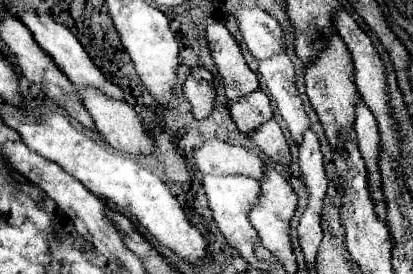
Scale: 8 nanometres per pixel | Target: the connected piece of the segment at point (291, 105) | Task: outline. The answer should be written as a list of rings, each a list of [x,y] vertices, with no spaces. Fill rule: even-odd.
[[[278,54],[270,60],[258,64],[258,72],[268,84],[270,96],[274,98],[282,118],[288,124],[288,130],[296,144],[302,144],[304,132],[310,128],[310,118],[304,110],[300,92],[296,88],[296,70],[288,54]]]

